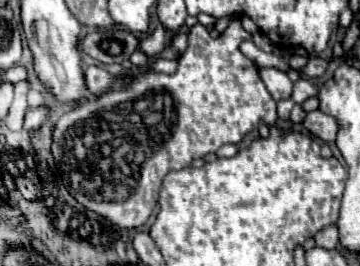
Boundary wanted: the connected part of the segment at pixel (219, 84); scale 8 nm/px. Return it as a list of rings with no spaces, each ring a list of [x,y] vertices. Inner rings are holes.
[[[232,21],[220,37],[212,37],[202,23],[196,23],[188,33],[188,47],[174,75],[146,71],[130,87],[116,89],[64,113],[52,129],[52,155],[70,195],[116,227],[136,229],[152,215],[166,173],[184,169],[192,159],[200,159],[206,153],[216,153],[224,143],[238,143],[252,127],[258,127],[260,119],[274,125],[278,119],[276,101],[266,91],[258,67],[238,49],[246,37],[248,33],[240,21]]]

